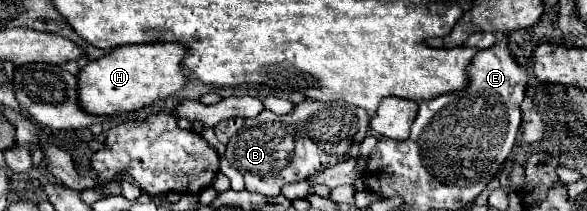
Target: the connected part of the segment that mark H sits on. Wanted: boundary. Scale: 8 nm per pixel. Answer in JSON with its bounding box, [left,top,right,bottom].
[78,44,186,116]

